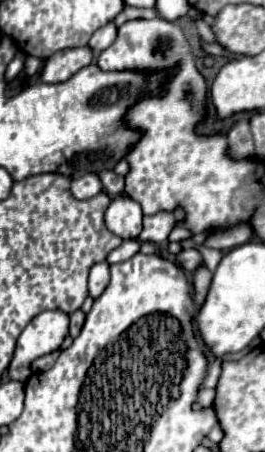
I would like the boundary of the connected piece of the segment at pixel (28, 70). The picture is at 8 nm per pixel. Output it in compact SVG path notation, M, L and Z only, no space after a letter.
M27 56L27 58L25 58L23 74L25 74L25 76L35 76L35 74L39 74L41 64L43 64L43 60L39 60L37 56Z

